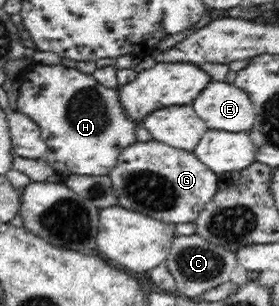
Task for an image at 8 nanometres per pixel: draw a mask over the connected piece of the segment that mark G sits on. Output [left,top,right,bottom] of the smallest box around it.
[109,140,218,223]

